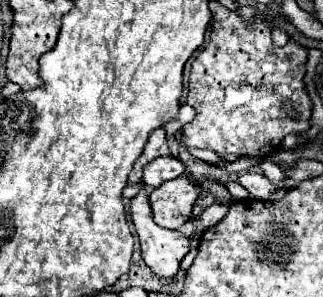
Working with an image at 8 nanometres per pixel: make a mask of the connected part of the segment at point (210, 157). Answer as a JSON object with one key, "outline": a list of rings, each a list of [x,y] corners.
{"outline":[[[187,148],[186,149],[190,152],[190,154],[202,161],[205,161],[207,163],[212,163],[212,164],[225,164],[226,162],[222,160],[218,153],[208,150],[208,149],[191,149]]]}

